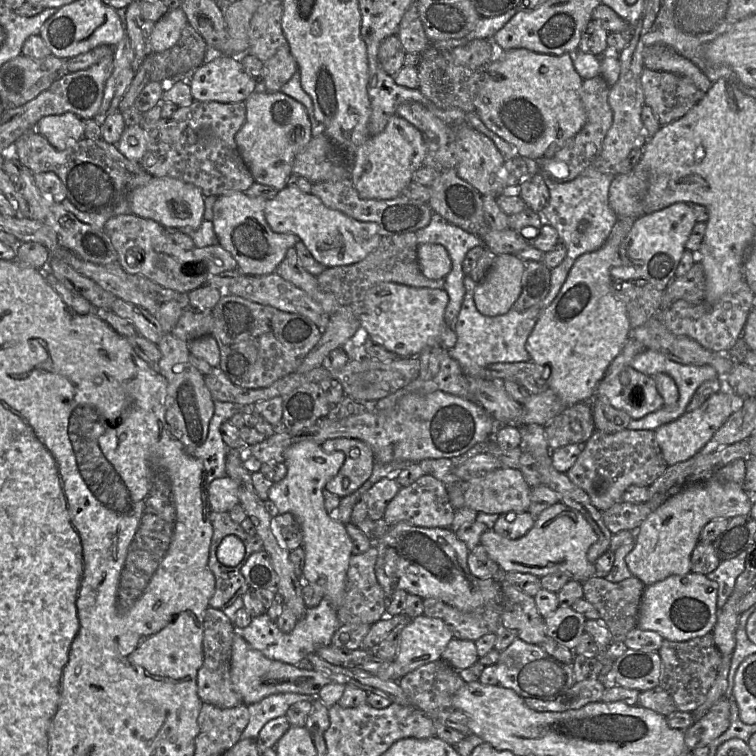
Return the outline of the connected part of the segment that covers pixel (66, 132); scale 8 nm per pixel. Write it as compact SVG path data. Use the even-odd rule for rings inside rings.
M71 112L43 117L35 130L57 150L64 150L85 138L84 121Z

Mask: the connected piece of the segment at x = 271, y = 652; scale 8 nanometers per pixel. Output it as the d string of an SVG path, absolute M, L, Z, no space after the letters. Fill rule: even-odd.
M324 596L318 606L307 608L305 616L297 620L294 629L289 633L282 632L276 622L265 613L252 617L251 623L247 627L234 626L234 634L244 638L267 658L296 665L308 654L316 653L321 647L330 646L334 633L341 625L329 598Z

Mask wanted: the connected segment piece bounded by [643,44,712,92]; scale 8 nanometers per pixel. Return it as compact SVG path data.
M653 44L644 48L644 68L670 72L689 79L698 89L707 92L712 85L706 74L691 60L664 44Z

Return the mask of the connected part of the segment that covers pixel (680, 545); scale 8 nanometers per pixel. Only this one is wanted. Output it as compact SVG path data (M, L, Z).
M714 477L690 482L654 510L635 531L635 546L625 558L632 576L649 586L671 575L691 572L691 554L699 543L702 528L718 517L733 518L749 514L752 503L753 496L735 482Z

